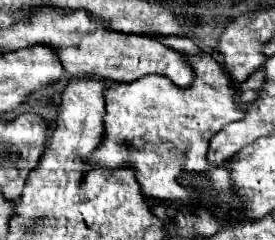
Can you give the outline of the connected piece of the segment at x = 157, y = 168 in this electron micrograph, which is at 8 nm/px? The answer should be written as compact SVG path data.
M187 56L191 60L191 66L195 68L195 84L191 88L175 88L171 80L165 76L145 76L135 82L117 84L107 88L105 102L107 102L107 114L105 114L105 140L103 144L87 158L87 164L97 164L103 168L117 168L117 166L131 166L137 170L137 180L141 184L141 190L147 198L155 200L177 200L177 202L199 202L207 204L213 196L219 194L231 194L231 216L223 216L223 224L243 224L249 222L243 214L239 214L241 198L233 188L231 170L223 166L213 166L207 160L207 144L209 140L223 130L229 122L241 120L245 110L243 104L237 102L239 88L235 88L233 78L223 70L223 66L213 56Z

